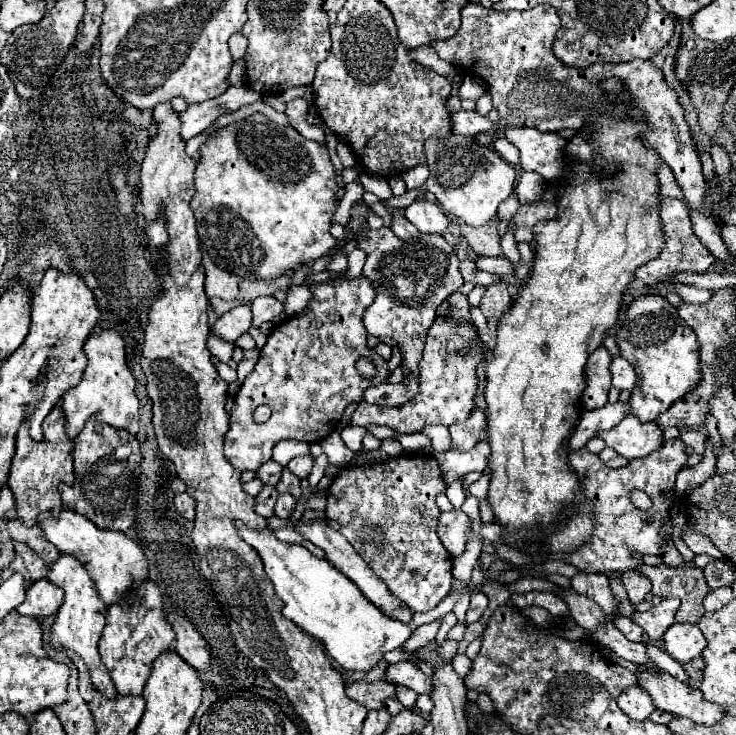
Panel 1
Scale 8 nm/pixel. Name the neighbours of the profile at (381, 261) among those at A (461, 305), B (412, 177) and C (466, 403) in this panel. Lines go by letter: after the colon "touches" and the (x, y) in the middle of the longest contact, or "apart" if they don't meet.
A: touches (443, 301)
B: apart
C: touches (418, 377)

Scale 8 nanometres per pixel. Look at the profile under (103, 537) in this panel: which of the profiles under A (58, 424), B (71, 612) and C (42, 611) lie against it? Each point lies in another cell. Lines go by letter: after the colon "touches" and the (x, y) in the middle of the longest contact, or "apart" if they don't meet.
A: touches (45, 511)
B: touches (88, 575)
C: apart

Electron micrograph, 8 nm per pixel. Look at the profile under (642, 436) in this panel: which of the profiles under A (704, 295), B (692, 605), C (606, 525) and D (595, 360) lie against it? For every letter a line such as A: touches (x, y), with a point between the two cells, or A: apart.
A: apart
B: apart
C: touches (648, 454)
D: apart

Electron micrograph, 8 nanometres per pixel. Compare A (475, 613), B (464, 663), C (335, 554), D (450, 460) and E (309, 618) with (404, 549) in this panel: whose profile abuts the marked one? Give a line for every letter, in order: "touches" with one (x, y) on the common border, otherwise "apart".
A: apart
B: apart
C: touches (374, 572)
D: touches (439, 469)
E: touches (434, 607)

